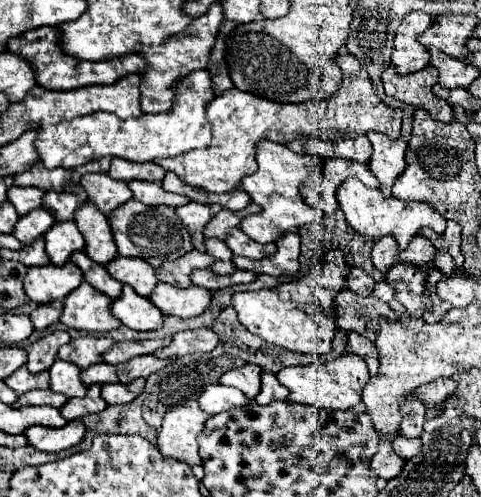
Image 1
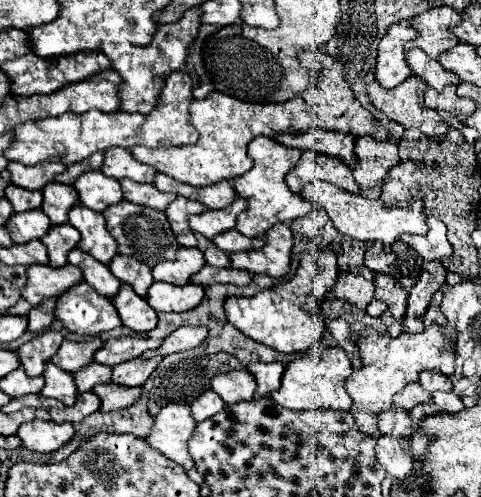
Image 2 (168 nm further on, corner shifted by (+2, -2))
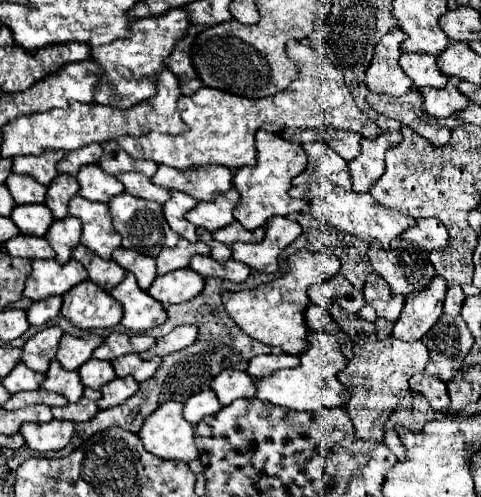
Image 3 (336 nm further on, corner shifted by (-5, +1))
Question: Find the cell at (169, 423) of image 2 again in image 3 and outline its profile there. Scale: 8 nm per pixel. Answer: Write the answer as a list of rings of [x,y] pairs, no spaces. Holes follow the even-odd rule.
[[[163,402],[141,426],[137,434],[147,448],[147,452],[159,458],[191,462],[199,458],[193,440],[193,426],[183,420],[181,402]]]

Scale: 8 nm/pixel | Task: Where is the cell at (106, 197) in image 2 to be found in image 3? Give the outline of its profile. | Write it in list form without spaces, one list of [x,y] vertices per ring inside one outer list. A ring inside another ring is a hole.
[[[97,164],[83,166],[77,174],[77,182],[79,182],[77,194],[91,202],[109,202],[113,196],[125,190],[115,176],[105,174]]]

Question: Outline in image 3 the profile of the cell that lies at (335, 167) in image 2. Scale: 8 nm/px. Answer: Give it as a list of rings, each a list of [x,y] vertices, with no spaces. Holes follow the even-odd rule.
[[[309,142],[301,144],[303,150],[307,152],[307,166],[305,170],[293,178],[293,184],[311,184],[315,180],[329,180],[331,184],[351,190],[351,178],[349,178],[349,168],[347,162],[333,152],[323,142]]]

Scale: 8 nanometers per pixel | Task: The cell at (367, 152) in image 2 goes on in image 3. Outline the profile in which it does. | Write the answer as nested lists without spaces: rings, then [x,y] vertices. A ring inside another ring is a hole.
[[[381,132],[375,138],[361,138],[361,154],[351,160],[349,174],[355,192],[369,192],[385,172],[385,152],[401,140],[401,132]]]

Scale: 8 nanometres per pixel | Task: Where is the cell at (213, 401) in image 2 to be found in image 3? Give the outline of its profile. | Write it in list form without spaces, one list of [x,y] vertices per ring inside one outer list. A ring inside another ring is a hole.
[[[205,390],[205,392],[199,392],[199,394],[193,394],[189,396],[185,402],[183,402],[183,418],[189,420],[189,424],[197,424],[201,418],[209,416],[209,414],[215,414],[221,410],[221,404],[215,396],[213,390]]]

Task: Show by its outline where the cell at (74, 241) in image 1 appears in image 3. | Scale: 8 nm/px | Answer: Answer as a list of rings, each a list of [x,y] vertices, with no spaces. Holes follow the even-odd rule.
[[[67,216],[63,220],[55,220],[51,224],[51,228],[47,230],[45,238],[57,254],[55,260],[59,264],[65,264],[67,260],[71,260],[71,252],[81,240],[81,224],[73,216]]]

